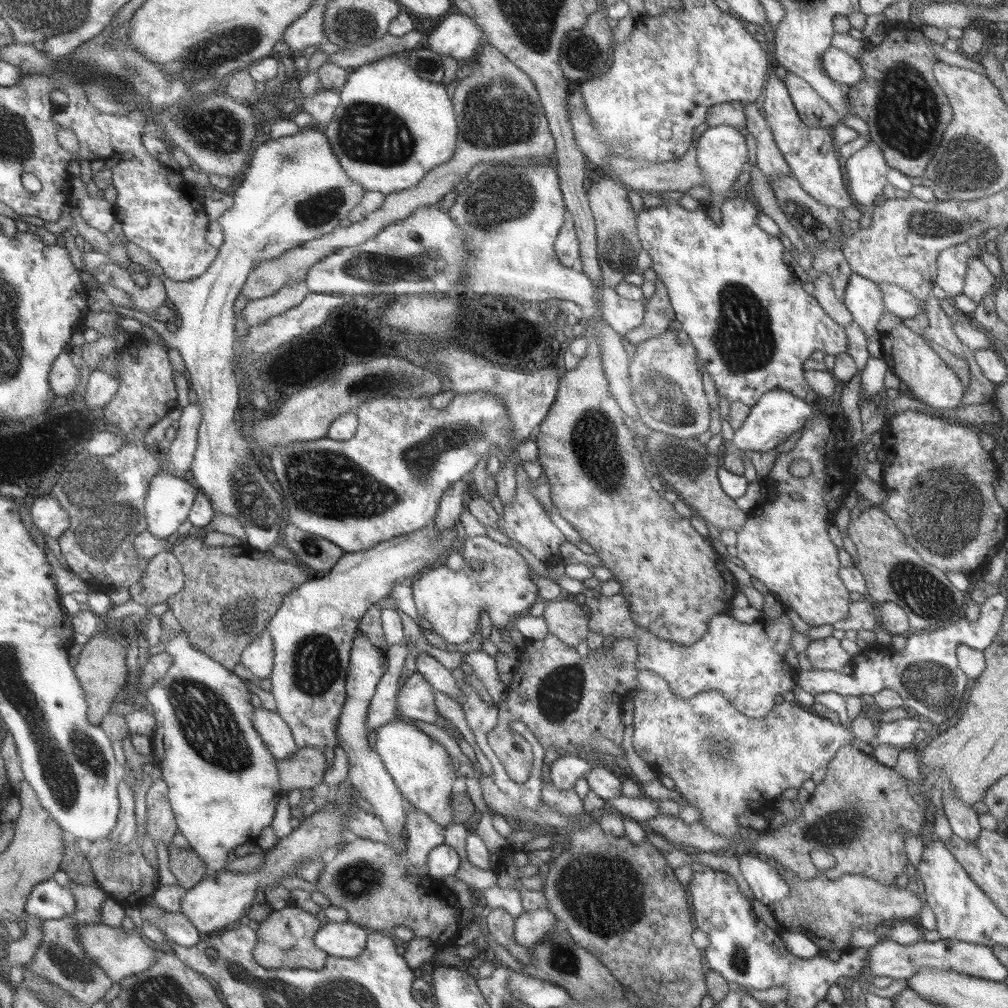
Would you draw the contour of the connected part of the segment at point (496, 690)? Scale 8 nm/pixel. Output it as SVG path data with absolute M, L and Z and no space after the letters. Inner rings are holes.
M471 651L463 655L463 662L470 664L476 676L482 680L486 690L498 705L507 697L507 686L500 681L495 656L490 656L486 651Z

